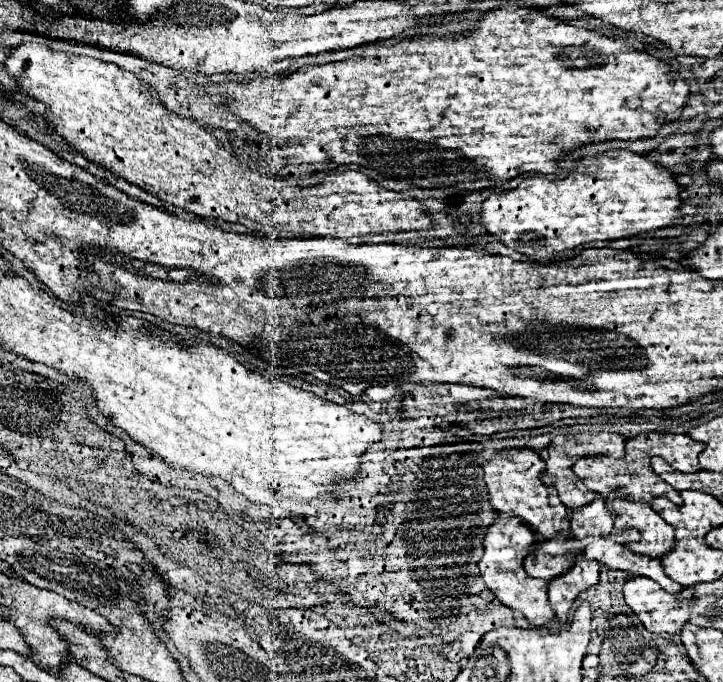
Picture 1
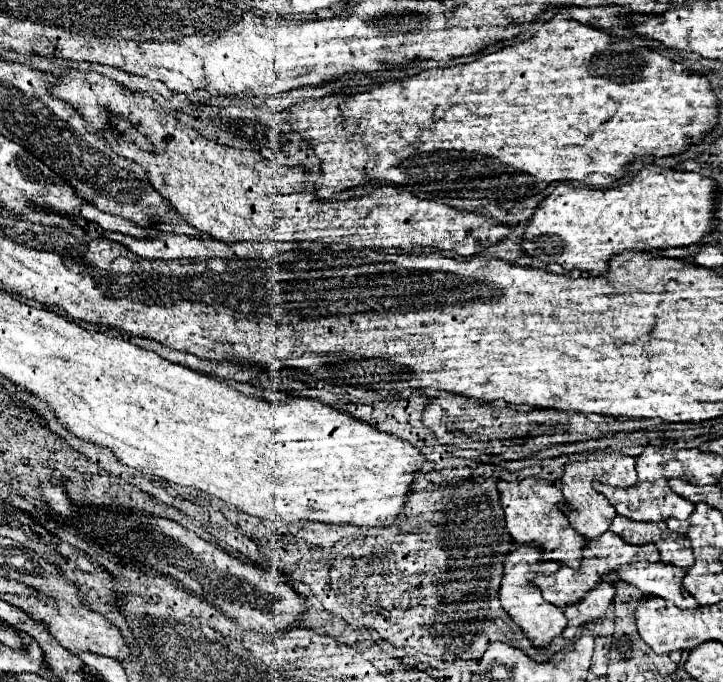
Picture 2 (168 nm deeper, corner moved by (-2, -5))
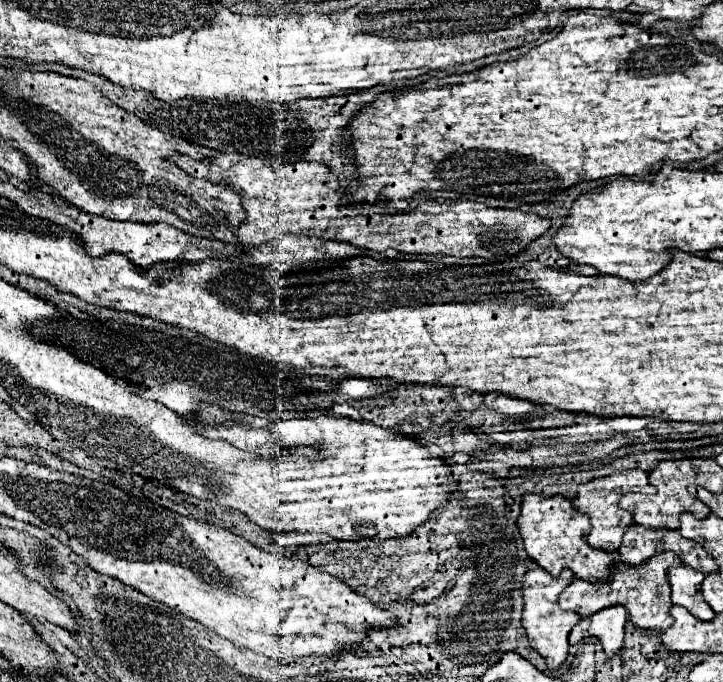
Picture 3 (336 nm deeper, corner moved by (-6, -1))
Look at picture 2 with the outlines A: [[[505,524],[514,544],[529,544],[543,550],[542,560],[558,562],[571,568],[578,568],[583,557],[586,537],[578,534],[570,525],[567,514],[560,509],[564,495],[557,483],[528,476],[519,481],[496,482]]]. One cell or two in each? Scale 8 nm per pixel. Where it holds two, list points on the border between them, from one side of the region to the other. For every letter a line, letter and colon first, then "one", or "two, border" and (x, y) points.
A: one

